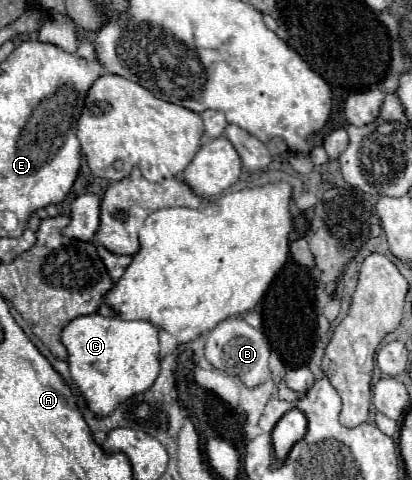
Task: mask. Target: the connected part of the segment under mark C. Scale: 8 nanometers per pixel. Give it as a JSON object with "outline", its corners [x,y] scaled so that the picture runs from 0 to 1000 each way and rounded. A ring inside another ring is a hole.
{"outline":[[[243,652],[194,656],[155,681],[150,715],[170,740],[165,760],[180,802],[238,869],[267,865],[286,840],[364,810],[388,773],[383,681],[364,669],[306,669],[291,660],[248,660]]]}

